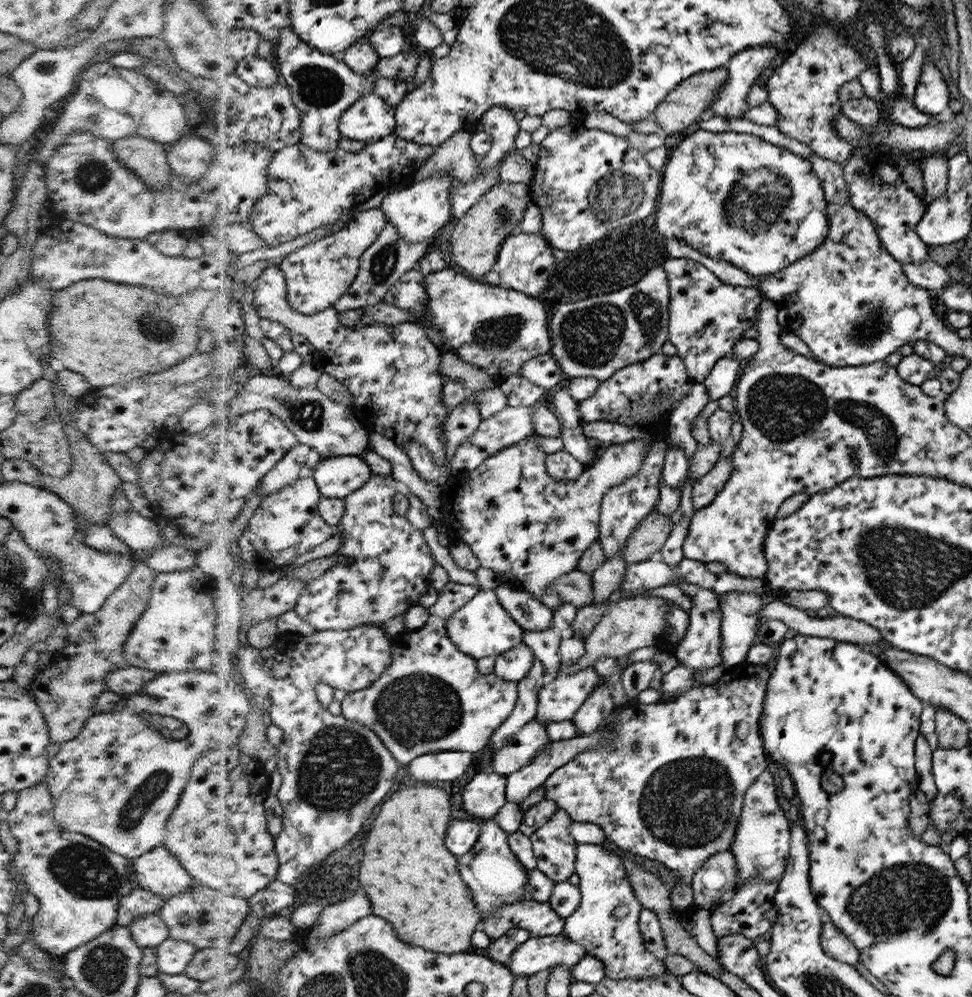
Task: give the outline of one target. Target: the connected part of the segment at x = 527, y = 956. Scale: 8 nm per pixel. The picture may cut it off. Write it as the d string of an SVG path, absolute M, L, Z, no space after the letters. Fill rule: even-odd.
M564 933L530 937L511 952L504 965L518 977L528 976L553 966L576 966L585 953L585 947Z

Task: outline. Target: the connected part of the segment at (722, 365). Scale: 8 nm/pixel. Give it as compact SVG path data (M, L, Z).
M734 356L723 357L717 365L713 367L709 376L703 380L708 392L710 400L718 400L722 396L730 395L732 389L737 384L738 369L740 361Z

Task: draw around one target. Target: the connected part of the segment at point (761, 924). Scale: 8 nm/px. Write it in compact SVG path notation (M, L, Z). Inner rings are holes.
M757 878L744 883L732 893L731 897L718 904L711 913L710 922L715 936L719 939L734 933L744 934L746 938L756 938L771 930L771 922L766 918L766 910L774 904L775 892L779 882L763 881Z

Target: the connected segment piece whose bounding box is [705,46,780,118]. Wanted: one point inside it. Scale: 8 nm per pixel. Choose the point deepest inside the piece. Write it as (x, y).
(744, 68)

